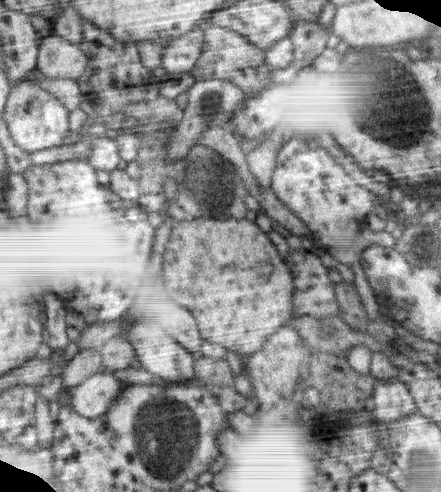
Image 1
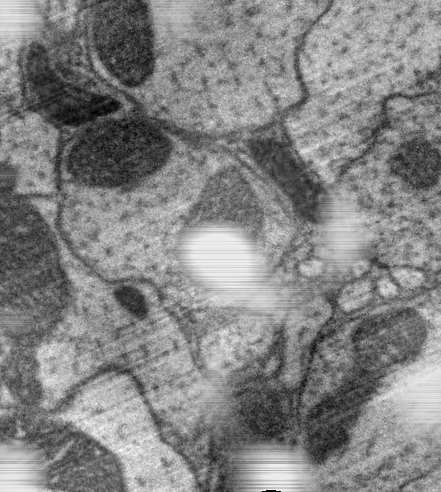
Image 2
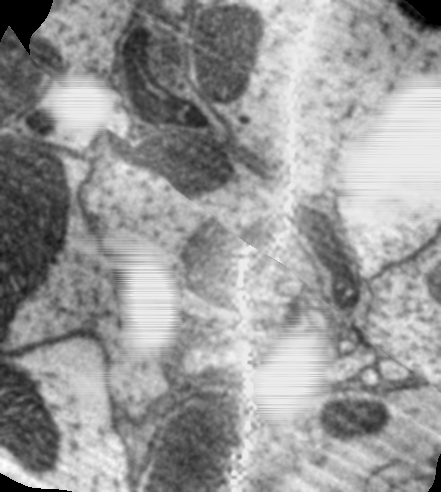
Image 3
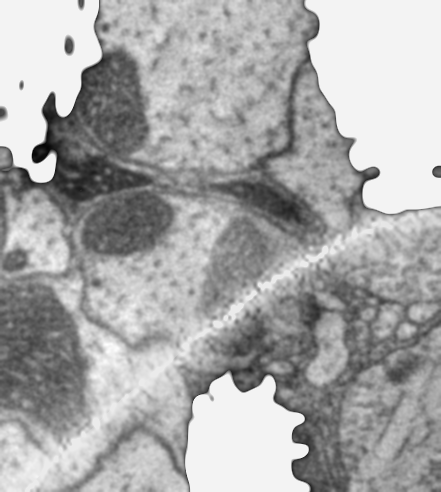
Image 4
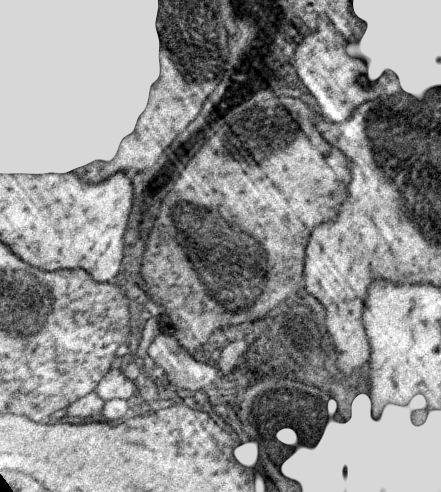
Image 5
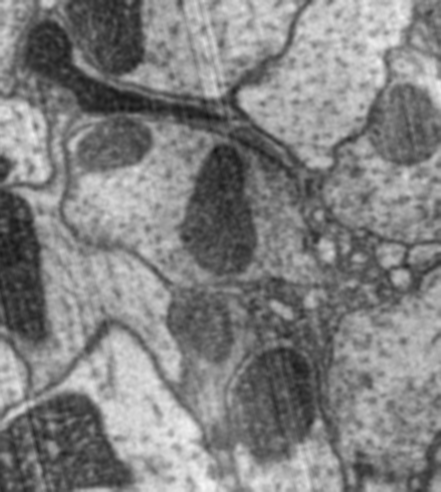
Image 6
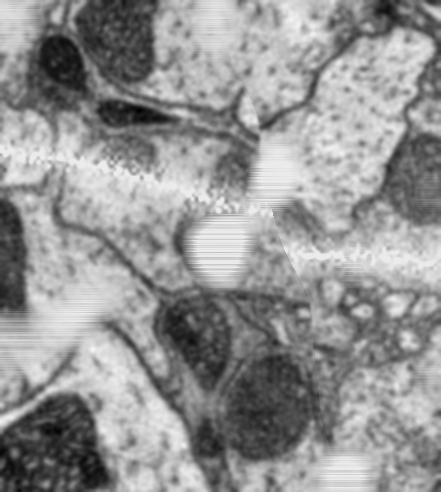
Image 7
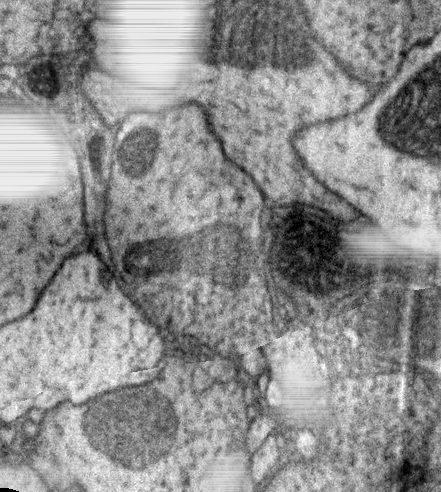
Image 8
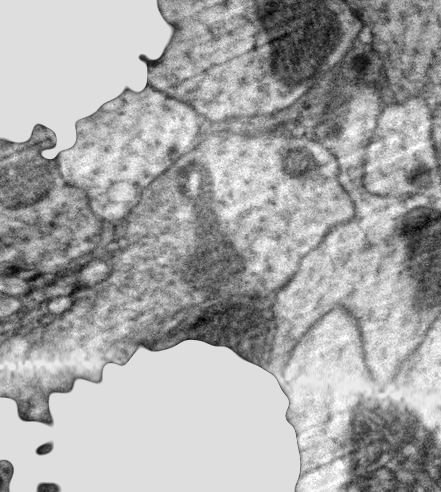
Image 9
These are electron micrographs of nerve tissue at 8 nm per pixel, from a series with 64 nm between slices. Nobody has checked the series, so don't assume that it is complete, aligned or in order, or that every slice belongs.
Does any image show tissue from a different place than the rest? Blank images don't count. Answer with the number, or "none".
1

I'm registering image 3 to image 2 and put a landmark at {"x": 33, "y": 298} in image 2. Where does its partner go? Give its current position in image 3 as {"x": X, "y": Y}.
{"x": 29, "y": 252}

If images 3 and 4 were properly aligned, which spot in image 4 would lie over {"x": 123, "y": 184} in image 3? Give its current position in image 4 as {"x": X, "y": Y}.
{"x": 116, "y": 283}

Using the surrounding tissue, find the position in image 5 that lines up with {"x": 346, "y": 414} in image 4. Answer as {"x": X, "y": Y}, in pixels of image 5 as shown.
{"x": 215, "y": 426}

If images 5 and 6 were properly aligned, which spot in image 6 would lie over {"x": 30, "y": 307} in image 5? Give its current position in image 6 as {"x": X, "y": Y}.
{"x": 402, "y": 141}

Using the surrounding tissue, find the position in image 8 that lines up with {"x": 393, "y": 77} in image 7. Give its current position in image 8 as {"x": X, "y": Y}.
{"x": 2, "y": 397}

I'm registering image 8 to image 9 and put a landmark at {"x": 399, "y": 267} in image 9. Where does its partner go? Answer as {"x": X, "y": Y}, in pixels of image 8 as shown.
{"x": 248, "y": 67}

